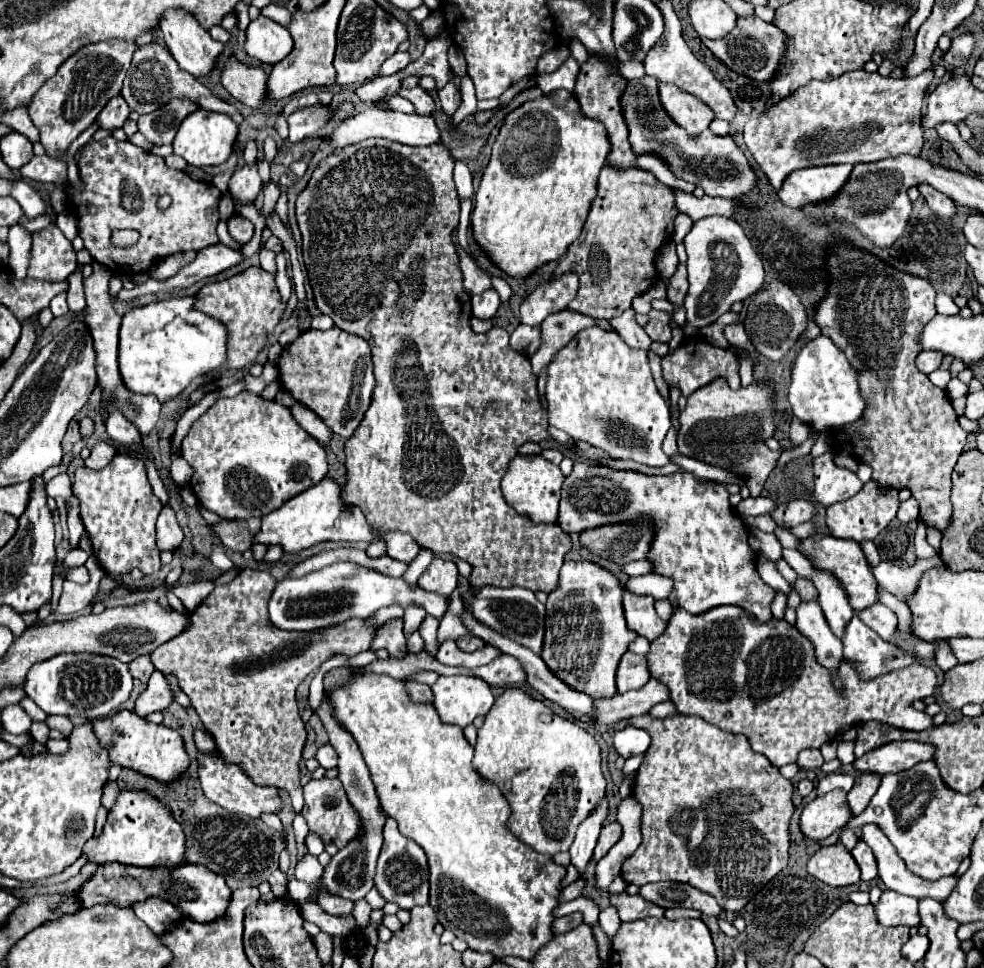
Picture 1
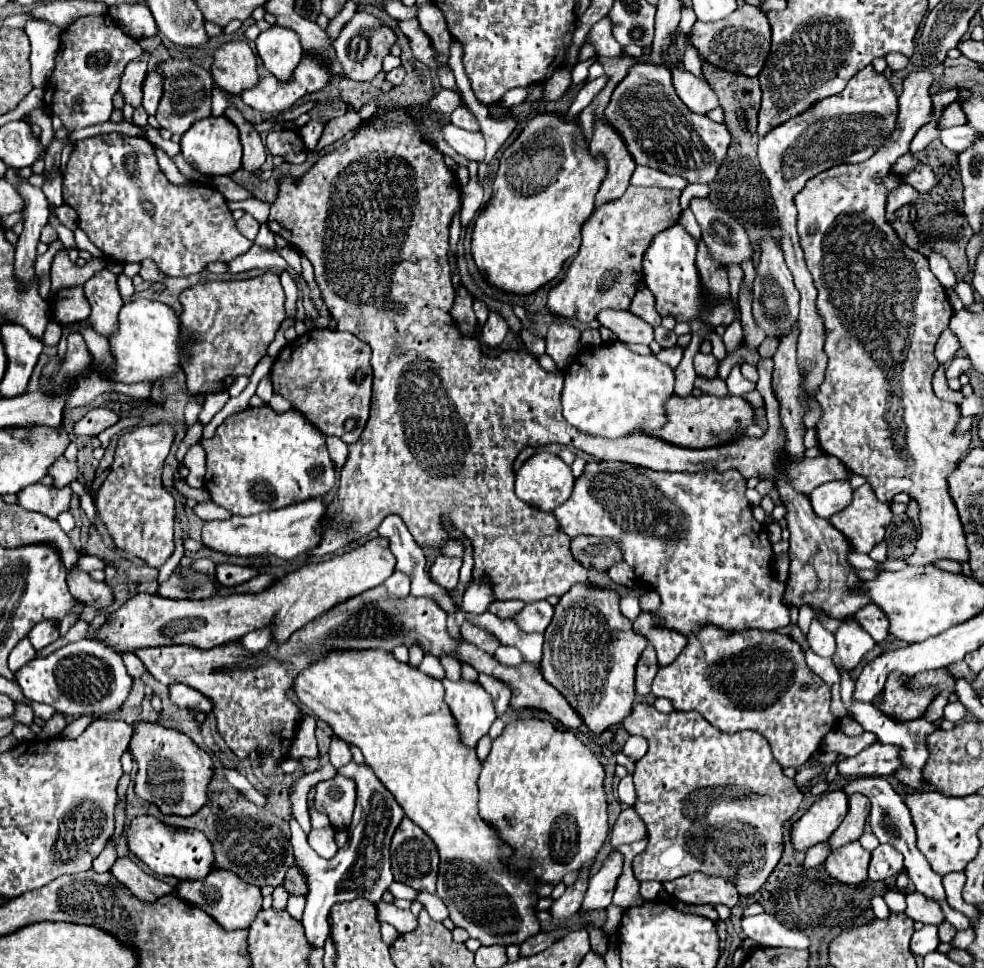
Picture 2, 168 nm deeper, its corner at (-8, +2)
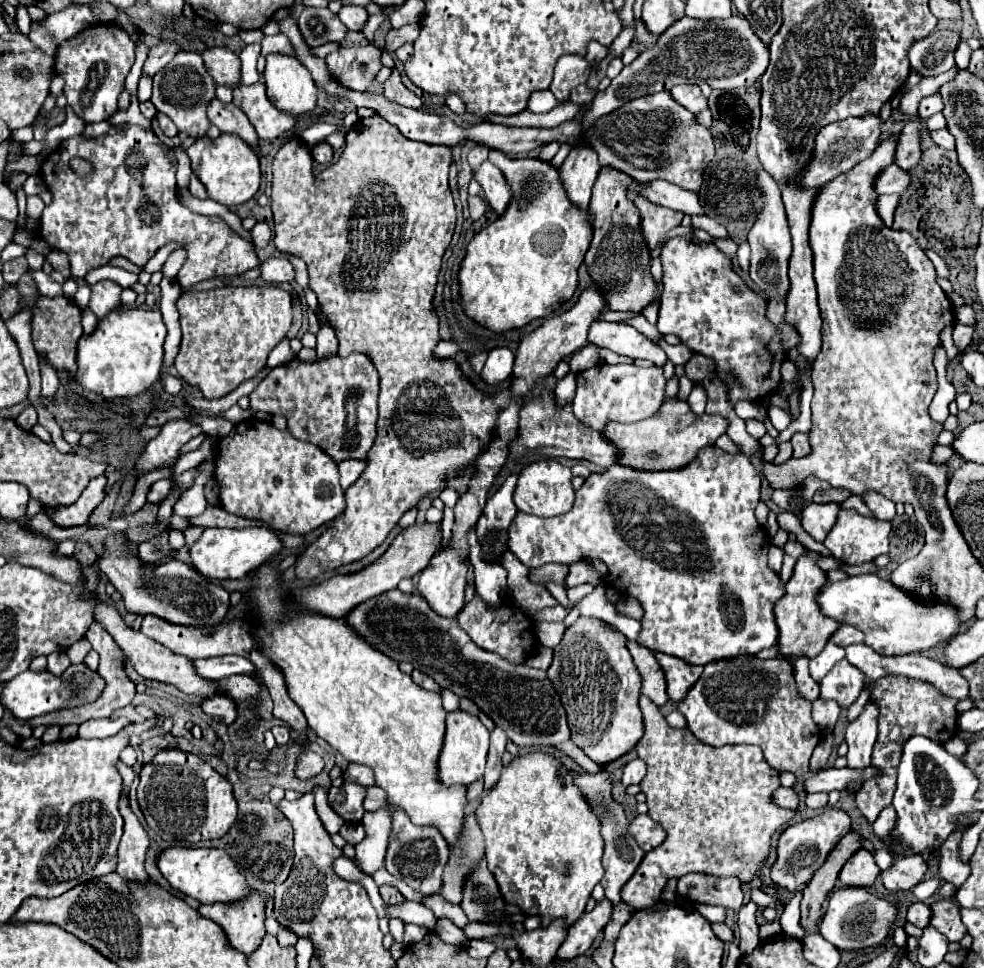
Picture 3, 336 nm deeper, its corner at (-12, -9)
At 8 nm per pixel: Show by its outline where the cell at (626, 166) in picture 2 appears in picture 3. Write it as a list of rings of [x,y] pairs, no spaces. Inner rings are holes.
[[[602,166],[592,188],[590,212],[594,216],[592,230],[594,238],[586,252],[588,274],[596,284],[606,288],[606,300],[610,300],[610,310],[640,312],[646,304],[654,300],[660,288],[656,288],[650,274],[650,252],[644,250],[642,236],[638,236],[638,210],[626,198],[632,178],[624,172],[616,172],[610,166]]]

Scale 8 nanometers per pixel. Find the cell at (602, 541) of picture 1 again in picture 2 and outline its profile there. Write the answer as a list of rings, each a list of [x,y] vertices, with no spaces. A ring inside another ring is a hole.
[[[576,537],[570,543],[574,559],[586,569],[596,569],[596,571],[606,571],[614,563],[622,561],[622,553],[618,545],[608,539],[608,537]]]

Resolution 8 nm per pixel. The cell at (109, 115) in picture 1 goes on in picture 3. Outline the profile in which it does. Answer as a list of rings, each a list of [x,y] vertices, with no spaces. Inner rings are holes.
[[[162,42],[162,44],[154,46],[154,48],[150,50],[144,66],[142,66],[142,72],[148,74],[148,76],[154,76],[158,70],[162,70],[162,68],[174,58],[174,54],[176,54],[178,50],[182,50],[182,46],[176,44],[176,42],[174,42],[174,44]]]

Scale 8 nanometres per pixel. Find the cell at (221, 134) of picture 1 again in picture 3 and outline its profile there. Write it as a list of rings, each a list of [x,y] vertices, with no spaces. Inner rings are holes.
[[[220,134],[218,138],[204,136],[202,140],[194,140],[192,146],[186,148],[186,154],[192,162],[192,172],[206,186],[208,196],[224,206],[244,204],[250,200],[260,186],[260,164],[250,146],[236,134]]]

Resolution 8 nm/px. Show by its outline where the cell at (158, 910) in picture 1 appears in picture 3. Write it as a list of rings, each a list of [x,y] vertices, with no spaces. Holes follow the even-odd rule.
[[[124,794],[120,798],[120,812],[124,816],[124,834],[122,834],[122,842],[118,848],[116,874],[120,874],[122,878],[126,878],[130,882],[148,884],[150,876],[144,870],[144,854],[150,844],[150,838],[148,838],[146,830],[140,826],[138,818],[128,808]]]

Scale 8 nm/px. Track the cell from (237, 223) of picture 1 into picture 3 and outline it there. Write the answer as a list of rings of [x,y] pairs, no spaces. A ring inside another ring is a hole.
[[[258,222],[258,224],[250,230],[250,234],[252,234],[252,244],[254,244],[256,248],[266,248],[268,240],[272,238],[272,232],[270,232],[268,224],[264,224],[264,222]]]

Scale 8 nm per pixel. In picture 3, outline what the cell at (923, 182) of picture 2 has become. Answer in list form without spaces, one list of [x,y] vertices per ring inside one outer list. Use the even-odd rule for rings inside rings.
[[[892,164],[890,168],[886,168],[886,172],[882,172],[882,176],[878,176],[878,192],[880,194],[902,194],[908,190],[910,182],[912,182],[912,176],[906,170]]]

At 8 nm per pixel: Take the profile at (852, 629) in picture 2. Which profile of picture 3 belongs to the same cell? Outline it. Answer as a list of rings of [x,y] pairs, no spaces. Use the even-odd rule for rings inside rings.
[[[840,660],[820,682],[820,696],[836,700],[842,708],[854,704],[864,686],[864,674],[848,660]]]

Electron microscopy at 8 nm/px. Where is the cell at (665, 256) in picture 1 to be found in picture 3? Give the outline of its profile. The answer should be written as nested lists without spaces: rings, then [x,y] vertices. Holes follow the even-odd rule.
[[[692,234],[670,238],[660,250],[660,262],[664,270],[664,292],[658,314],[658,330],[662,334],[674,334],[686,344],[692,352],[704,354],[716,362],[718,376],[730,388],[730,402],[736,400],[760,400],[766,394],[772,394],[780,386],[780,364],[788,350],[796,348],[798,334],[786,322],[776,328],[766,320],[766,300],[754,294],[740,276],[732,270],[730,258],[726,258],[714,244],[698,242]],[[728,374],[734,374],[740,384],[732,382]]]

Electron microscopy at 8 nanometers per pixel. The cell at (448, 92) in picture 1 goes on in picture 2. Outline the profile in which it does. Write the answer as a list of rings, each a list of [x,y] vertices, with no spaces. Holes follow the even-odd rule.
[[[458,107],[452,115],[450,115],[450,123],[460,127],[460,129],[466,129],[466,131],[478,131],[480,125],[476,121],[476,117],[466,109],[466,107]]]

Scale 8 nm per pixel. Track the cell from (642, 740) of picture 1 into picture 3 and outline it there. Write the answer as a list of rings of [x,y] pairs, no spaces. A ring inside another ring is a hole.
[[[636,758],[636,760],[630,760],[626,766],[624,766],[624,774],[622,774],[622,784],[624,786],[630,786],[630,784],[638,784],[646,774],[646,762]]]

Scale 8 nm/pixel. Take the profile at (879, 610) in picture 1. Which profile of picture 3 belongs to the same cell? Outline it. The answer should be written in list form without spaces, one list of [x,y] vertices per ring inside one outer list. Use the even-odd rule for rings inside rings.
[[[842,624],[838,628],[838,632],[834,632],[834,636],[830,638],[834,644],[840,644],[840,646],[850,646],[850,644],[862,644],[864,642],[864,634],[850,626],[850,624]]]

